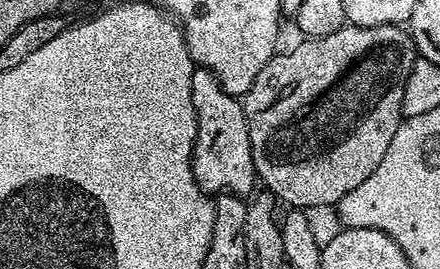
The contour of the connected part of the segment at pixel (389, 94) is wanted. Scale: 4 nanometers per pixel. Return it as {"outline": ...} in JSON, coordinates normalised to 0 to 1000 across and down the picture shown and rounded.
{"outline":[[[784,89],[766,119],[757,119],[748,134],[730,134],[727,141],[698,141],[689,149],[682,171],[664,178],[655,201],[636,197],[632,208],[616,216],[611,238],[602,253],[593,253],[591,275],[584,279],[584,297],[575,297],[575,327],[566,327],[566,342],[550,353],[548,375],[552,387],[552,428],[561,450],[561,487],[566,491],[566,520],[570,524],[570,561],[575,565],[575,610],[580,613],[580,654],[591,680],[598,677],[609,710],[623,721],[636,755],[652,755],[664,777],[705,781],[702,773],[725,773],[730,766],[761,766],[793,714],[802,714],[802,699],[811,699],[811,684],[830,684],[830,669],[839,669],[839,654],[848,639],[848,625],[857,625],[857,610],[866,610],[866,595],[875,584],[875,565],[884,550],[884,535],[893,524],[893,491],[902,491],[909,454],[916,450],[916,361],[920,357],[920,297],[930,297],[930,268],[939,268],[939,238],[948,212],[943,182],[943,152],[934,145],[932,123],[916,97],[802,97]]]}

